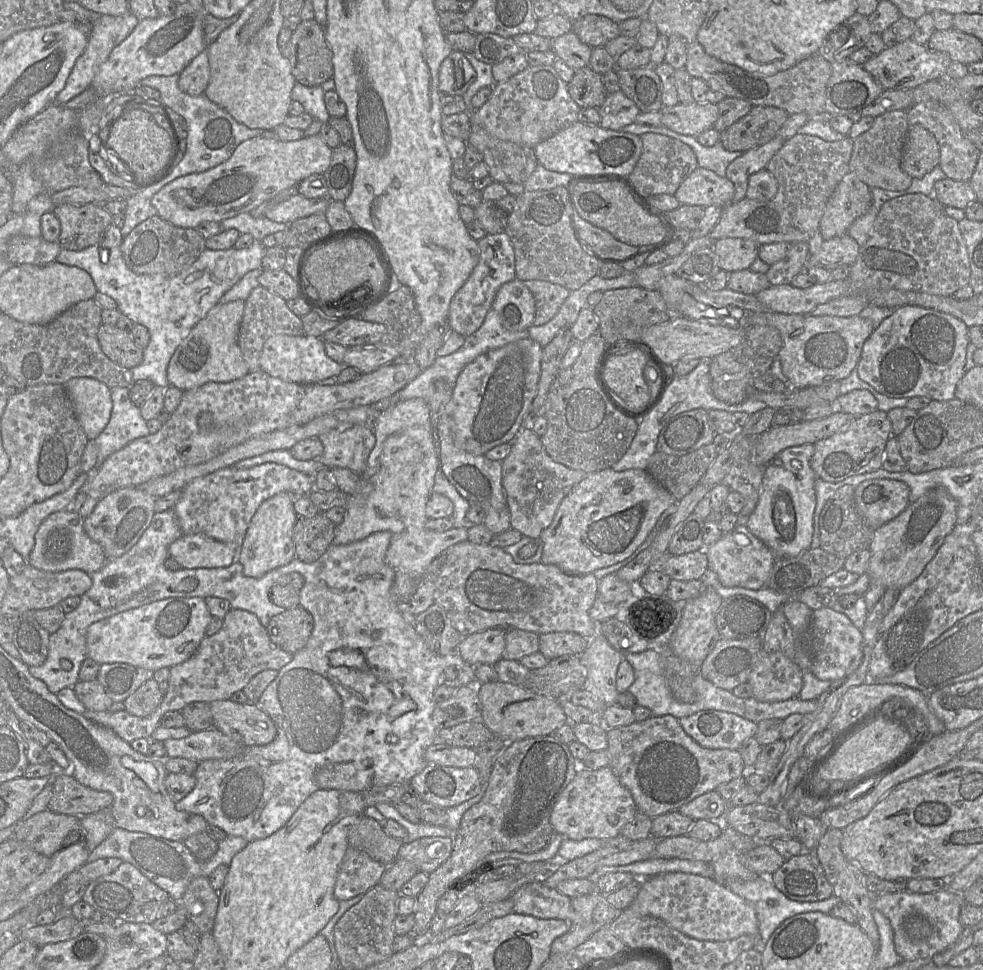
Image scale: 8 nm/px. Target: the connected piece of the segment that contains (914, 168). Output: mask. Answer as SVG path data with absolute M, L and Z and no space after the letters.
M917 124L910 126L903 145L901 168L911 178L921 178L940 162L939 145L934 135Z

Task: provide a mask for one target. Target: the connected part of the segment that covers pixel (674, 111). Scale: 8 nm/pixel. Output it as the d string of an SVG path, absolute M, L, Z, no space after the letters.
M712 103L663 106L660 109L662 126L679 134L697 137L713 128L718 118L718 106Z

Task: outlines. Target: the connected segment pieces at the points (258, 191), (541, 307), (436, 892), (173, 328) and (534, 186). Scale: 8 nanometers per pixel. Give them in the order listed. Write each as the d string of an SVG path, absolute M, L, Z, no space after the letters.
M318 134L296 141L257 136L241 142L225 162L172 180L153 195L151 204L160 218L178 227L196 228L205 221L221 222L251 212L312 174L323 174L331 156L332 148Z
M525 280L523 282L535 299L535 326L549 322L571 293L569 289L549 281Z
M551 736L509 741L492 767L482 799L471 806L453 835L450 857L435 871L415 898L412 915L415 924L411 937L424 934L430 928L443 894L453 887L461 891L472 885L486 869L486 857L499 851L533 853L546 848L553 837L551 812L560 794L573 780L580 763L567 744Z
M260 241L242 249L206 248L187 270L175 277L134 273L126 265L120 247L104 249L100 245L93 245L79 251L61 249L55 261L88 272L98 292L113 298L123 315L148 329L150 341L143 349L143 360L130 371L134 381L150 380L157 386L167 388L170 385L167 367L178 346L191 329L219 303L225 292L247 272L262 268L266 249Z
M538 163L526 181L522 183L504 183L503 185L510 195L518 196L529 191L549 190L570 185L577 177L578 175L547 170Z

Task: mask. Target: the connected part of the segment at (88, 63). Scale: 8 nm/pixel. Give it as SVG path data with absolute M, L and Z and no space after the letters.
M98 15L89 24L87 46L75 62L66 85L57 95L54 104L64 105L91 87L98 68L116 46L115 40L121 20L121 16Z

